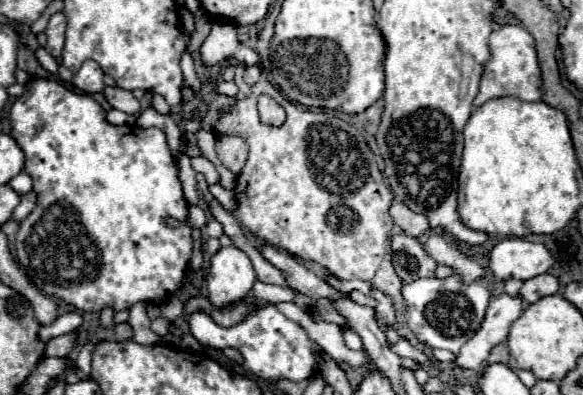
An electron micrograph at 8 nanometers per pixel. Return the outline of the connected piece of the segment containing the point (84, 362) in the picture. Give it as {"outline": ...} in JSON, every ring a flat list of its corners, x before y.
{"outline":[[89,341,87,345,83,345,77,357,77,367,85,373,85,379,91,379,91,351,93,351,93,343]]}

